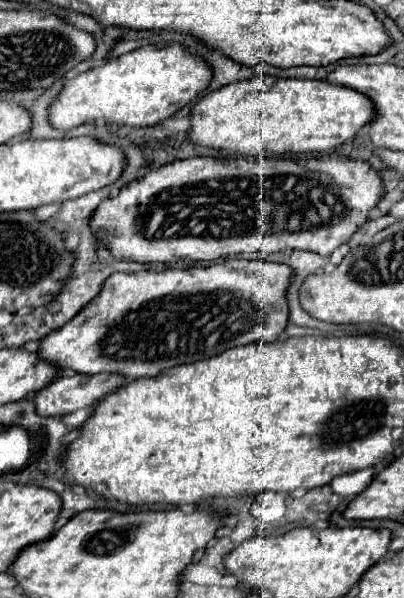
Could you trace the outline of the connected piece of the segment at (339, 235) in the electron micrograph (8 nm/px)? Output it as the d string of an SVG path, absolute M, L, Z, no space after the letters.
M331 154L325 158L301 158L301 160L247 160L247 158L227 158L227 160L213 160L213 158L189 158L189 160L175 160L171 164L161 166L159 170L149 170L147 176L133 180L131 184L125 184L115 198L105 198L93 216L89 218L91 232L95 236L97 246L109 250L117 260L129 260L129 262L143 262L143 264L171 264L179 260L187 262L199 262L199 260L215 260L219 256L227 254L239 254L239 252L281 252L281 250L313 250L321 256L331 254L339 244L347 242L349 236L365 222L367 212L377 206L377 202L383 196L383 182L379 174L363 160L349 160L339 154Z

